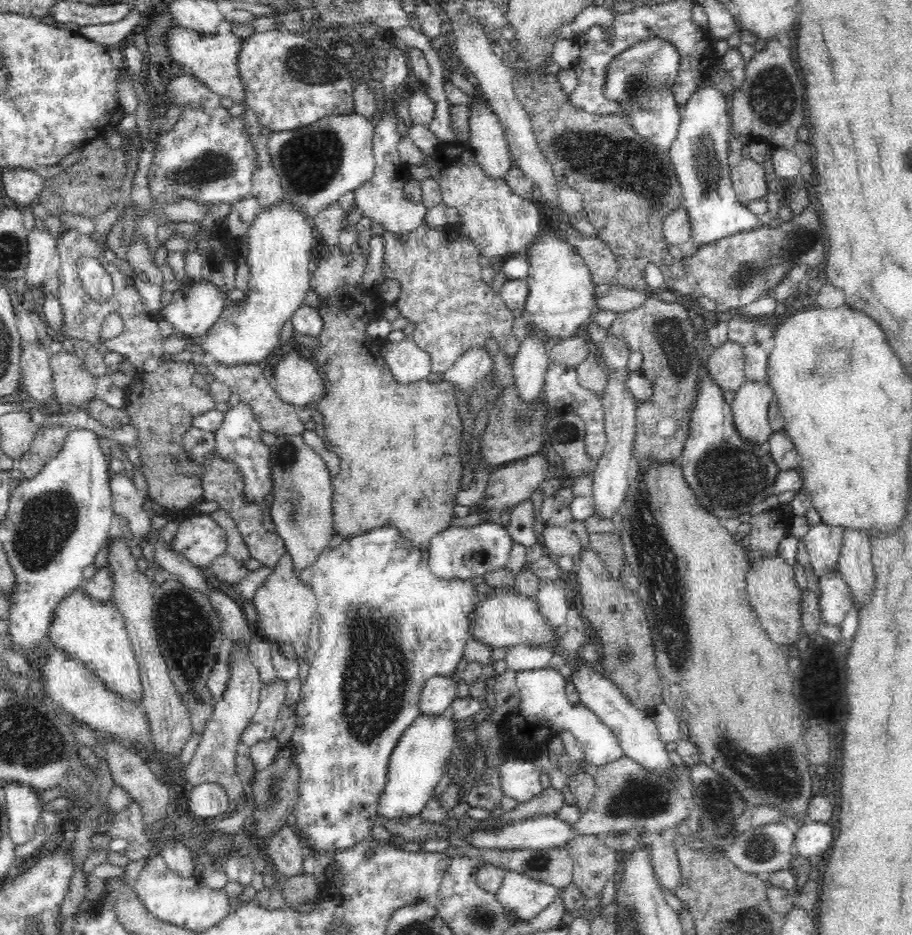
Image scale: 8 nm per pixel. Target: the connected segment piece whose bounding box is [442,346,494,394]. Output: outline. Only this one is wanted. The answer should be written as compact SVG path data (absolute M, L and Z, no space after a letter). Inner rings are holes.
M472 346L464 350L464 354L458 356L452 368L442 374L443 380L450 382L464 394L466 387L472 386L477 379L492 370L492 364L494 361L484 346Z

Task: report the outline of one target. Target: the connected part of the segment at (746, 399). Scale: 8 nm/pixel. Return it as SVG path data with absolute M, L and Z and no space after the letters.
M745 379L731 403L734 425L743 438L763 443L771 437L768 405L775 396L766 379Z

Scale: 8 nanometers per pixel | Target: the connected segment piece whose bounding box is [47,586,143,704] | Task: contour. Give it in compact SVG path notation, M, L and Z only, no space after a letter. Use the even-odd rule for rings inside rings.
M82 586L75 588L59 602L50 625L49 641L63 647L95 675L117 696L142 704L143 683L140 680L139 666L135 650L128 635L122 614L112 602L100 602L88 595Z

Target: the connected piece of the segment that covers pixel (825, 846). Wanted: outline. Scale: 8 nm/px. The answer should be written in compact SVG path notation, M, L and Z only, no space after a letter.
M812 823L800 827L794 836L796 854L808 858L826 854L831 848L833 838L831 823Z

